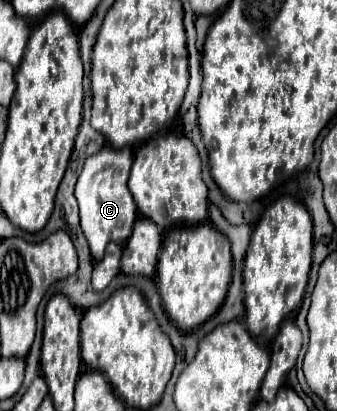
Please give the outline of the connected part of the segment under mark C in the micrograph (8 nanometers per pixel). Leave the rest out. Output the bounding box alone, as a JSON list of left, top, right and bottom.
[76,145,136,261]

